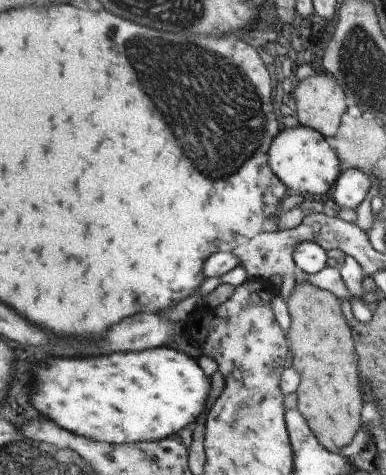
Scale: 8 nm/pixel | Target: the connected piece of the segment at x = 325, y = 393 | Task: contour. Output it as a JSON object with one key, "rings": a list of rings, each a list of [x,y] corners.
{"rings":[[[309,280],[298,281],[295,284],[295,289],[289,294],[287,307],[291,316],[291,325],[286,332],[289,359],[300,377],[300,386],[296,392],[298,412],[306,419],[317,441],[326,450],[340,454],[340,449],[350,444],[353,436],[356,436],[361,428],[363,398],[359,389],[359,356],[353,341],[352,328],[342,315],[339,298],[332,291],[321,289]]]}

